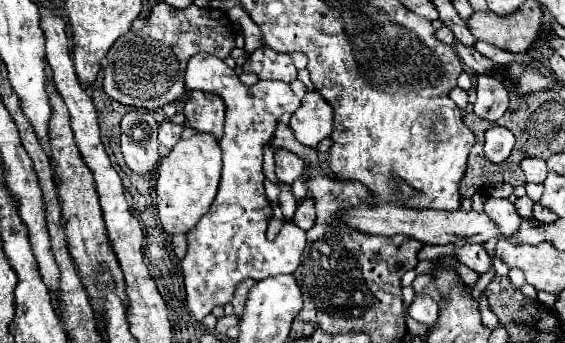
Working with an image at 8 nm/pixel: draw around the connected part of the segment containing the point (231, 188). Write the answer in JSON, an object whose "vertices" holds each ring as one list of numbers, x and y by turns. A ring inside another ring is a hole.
{"vertices":[[199,52,199,56,191,58,191,64,187,64,185,88,189,92,201,90,219,94,227,104,223,138,219,142,223,150,219,192,211,210,187,234,189,250,181,262,187,306,197,320,203,320,207,314,211,314,213,306,225,306,233,300,233,292,241,280,265,280,267,276,293,274,299,266,305,250,305,232,299,226,285,222,273,242,267,242,265,238,272,208,263,188,263,148,273,138,279,116,283,112,295,112,301,102,285,82,259,80,255,86,241,84,233,68,229,68,221,58,207,56,203,52]]}

